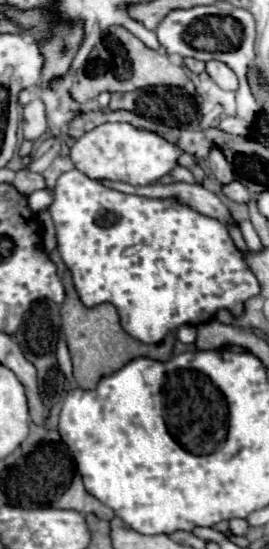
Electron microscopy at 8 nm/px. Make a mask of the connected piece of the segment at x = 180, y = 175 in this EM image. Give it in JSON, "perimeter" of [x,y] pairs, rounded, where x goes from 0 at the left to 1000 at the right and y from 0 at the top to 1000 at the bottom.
{"perimeter":[[[684,302],[639,306],[617,321],[602,321],[602,324],[587,328],[587,335],[647,335],[647,332],[699,332],[699,335],[721,335],[729,328],[721,328],[714,313],[706,313],[699,306],[684,306]]]}

